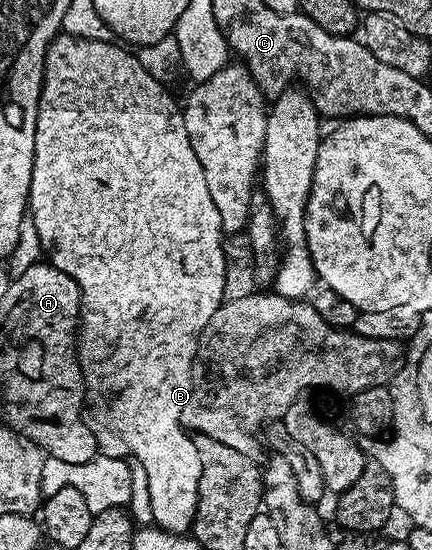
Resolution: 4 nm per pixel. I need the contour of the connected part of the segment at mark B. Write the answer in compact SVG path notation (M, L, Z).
M59 34L55 36L54 41L50 43L50 48L46 52L46 69L42 75L42 93L38 103L38 113L36 114L36 138L34 139L34 165L32 166L32 182L30 183L30 198L28 201L28 211L32 214L32 219L36 224L36 231L40 236L40 246L45 259L56 266L56 270L64 270L68 278L76 282L76 286L82 291L82 303L85 311L90 312L96 319L102 323L102 332L106 335L106 340L110 343L110 360L114 363L114 392L118 395L118 404L122 407L122 412L126 415L129 431L134 437L133 459L136 459L144 466L145 473L148 474L149 497L152 502L152 514L154 515L154 524L164 529L166 532L175 532L177 534L186 534L191 531L198 505L198 487L200 486L200 474L202 473L202 462L204 459L204 448L198 445L198 440L194 437L194 431L206 420L206 395L208 397L212 392L212 380L206 377L206 364L202 361L202 335L210 328L210 323L219 319L220 313L224 308L224 250L222 242L224 233L220 214L216 210L216 202L212 202L212 194L208 194L208 182L204 182L204 170L200 166L200 158L196 158L196 150L192 150L188 130L184 126L182 117L182 108L166 93L167 85L161 80L152 78L144 66L140 66L137 55L133 51L127 50L121 43L111 42L110 40L86 40L79 36L69 36Z

